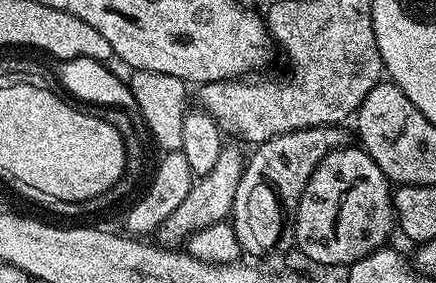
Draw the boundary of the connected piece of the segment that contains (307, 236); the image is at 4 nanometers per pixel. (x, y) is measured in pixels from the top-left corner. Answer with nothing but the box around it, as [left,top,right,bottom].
[295,145,394,267]

